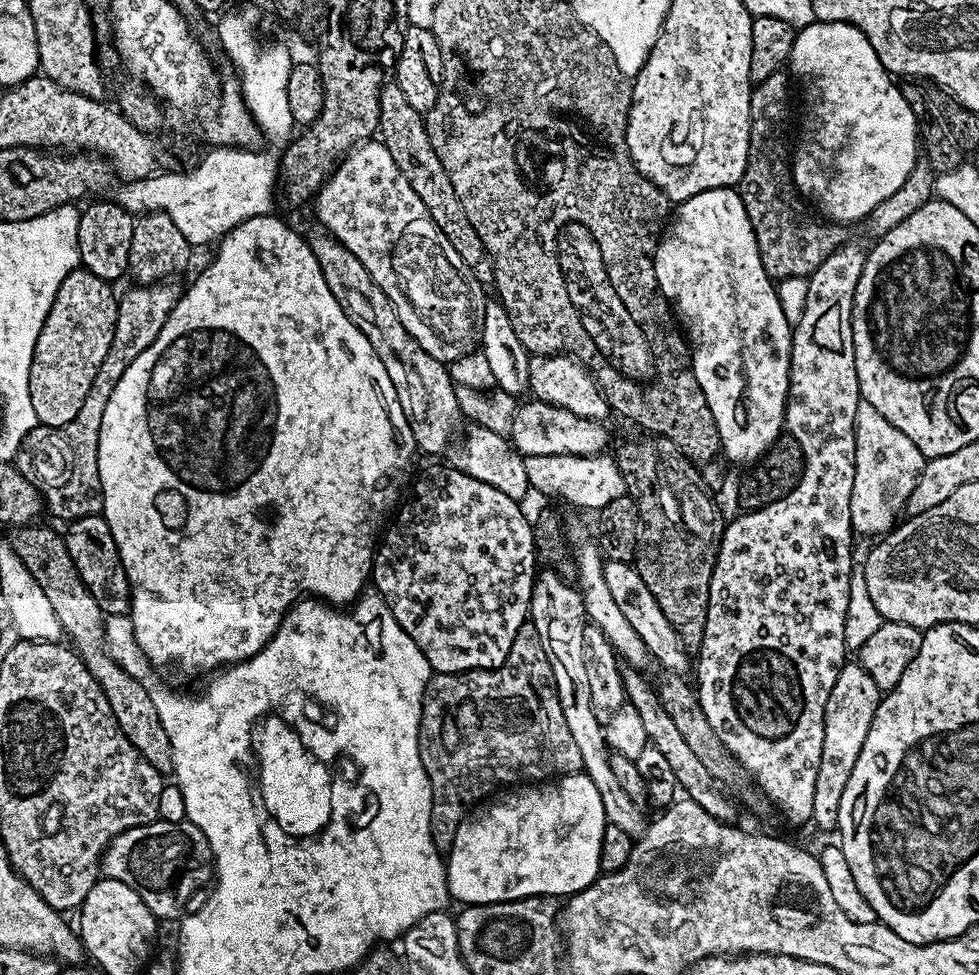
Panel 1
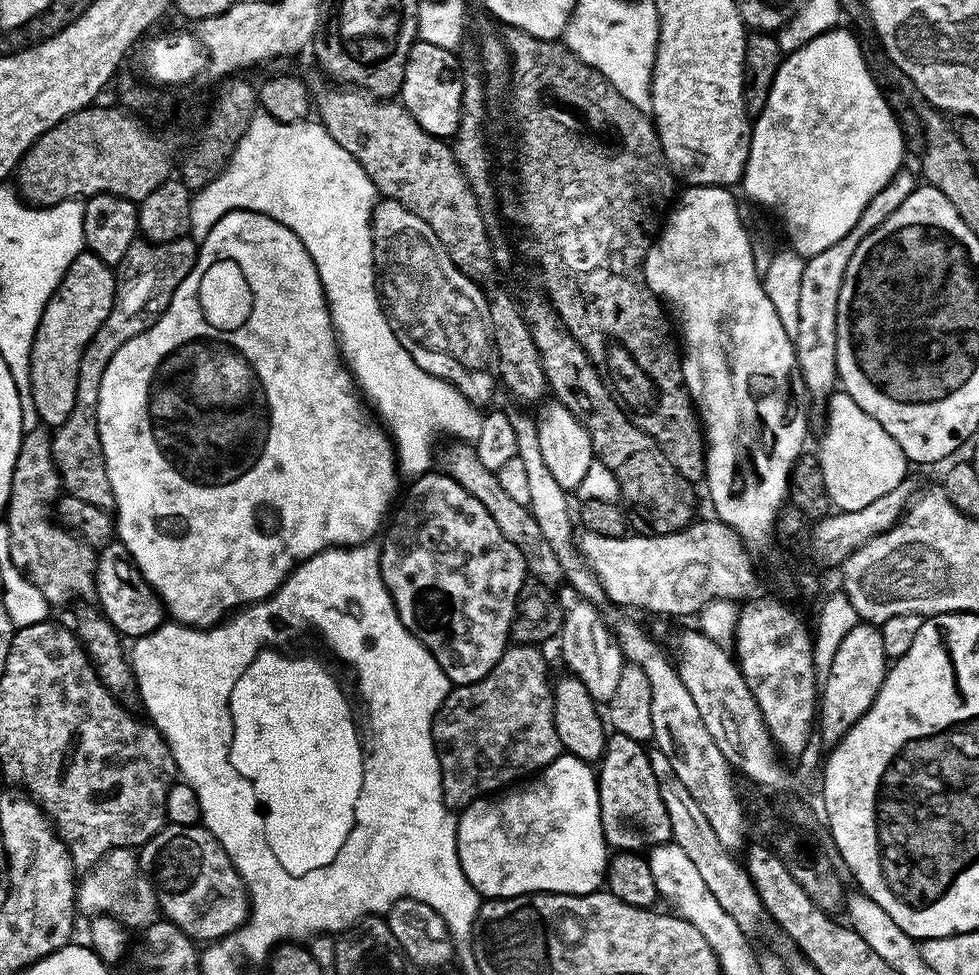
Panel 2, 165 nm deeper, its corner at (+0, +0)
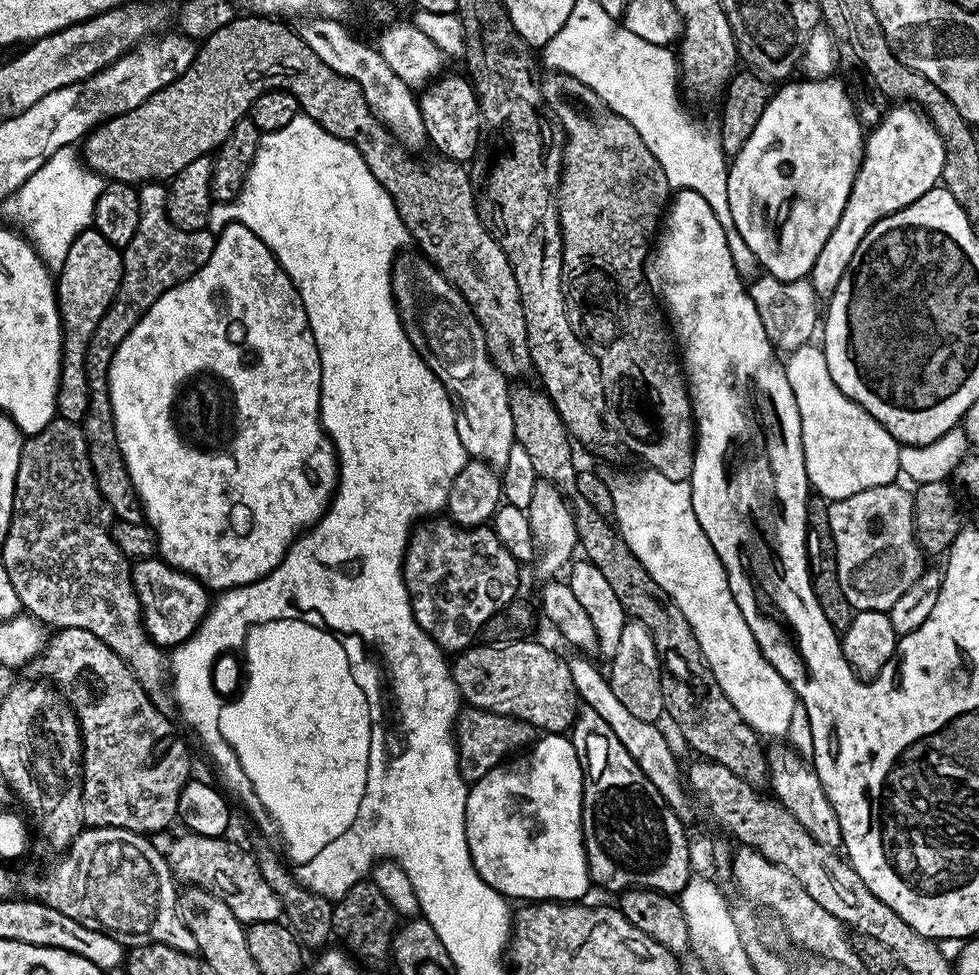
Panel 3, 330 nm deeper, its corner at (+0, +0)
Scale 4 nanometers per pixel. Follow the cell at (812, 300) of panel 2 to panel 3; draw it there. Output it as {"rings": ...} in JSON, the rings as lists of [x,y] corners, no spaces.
{"rings":[[[907,102],[889,107],[882,122],[867,133],[864,157],[854,178],[846,210],[842,210],[838,226],[830,230],[830,238],[826,238],[818,258],[814,258],[810,279],[817,297],[827,298],[838,290],[838,282],[842,282],[842,274],[846,274],[850,258],[854,258],[854,250],[858,250],[858,242],[866,238],[878,221],[910,206],[910,202],[918,202],[922,194],[941,183],[945,158],[946,150],[938,130],[934,130],[919,108]]]}

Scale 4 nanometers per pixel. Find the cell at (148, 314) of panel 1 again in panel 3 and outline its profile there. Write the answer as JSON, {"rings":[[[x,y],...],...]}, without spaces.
{"rings":[[[163,183],[141,184],[138,191],[140,193],[138,230],[122,250],[124,273],[120,279],[120,288],[112,299],[112,305],[106,310],[106,314],[102,314],[102,322],[98,322],[98,330],[94,330],[94,338],[90,338],[90,346],[86,346],[86,382],[92,393],[88,413],[82,421],[90,462],[100,493],[103,494],[116,520],[136,523],[144,520],[144,507],[140,505],[140,499],[134,490],[122,454],[118,450],[114,414],[108,393],[110,362],[122,338],[126,338],[126,334],[134,330],[142,314],[146,314],[150,306],[154,306],[154,302],[163,292],[170,290],[183,280],[189,280],[208,261],[216,245],[216,236],[211,231],[191,232],[182,230],[174,226],[174,222],[170,222],[166,214],[168,190]]]}

